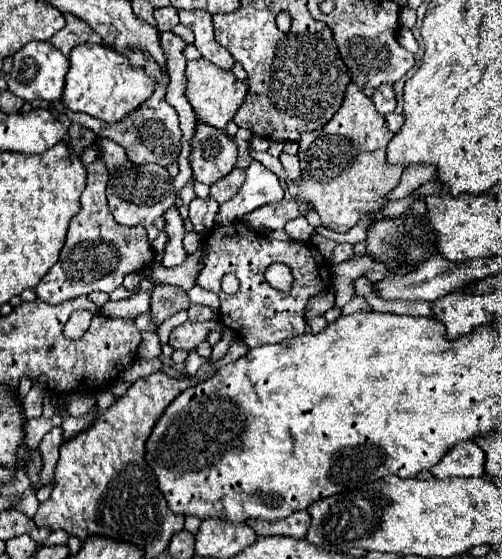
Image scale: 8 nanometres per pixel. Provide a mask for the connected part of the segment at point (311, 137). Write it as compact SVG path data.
M350 83L340 111L322 129L304 133L300 139L302 183L298 185L298 199L312 203L328 229L350 231L362 217L380 211L388 203L384 195L400 181L402 167L388 167L386 163L386 147L392 137L394 133L374 109L372 99Z

